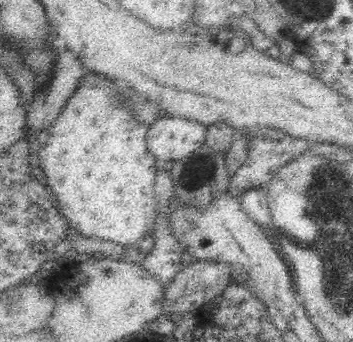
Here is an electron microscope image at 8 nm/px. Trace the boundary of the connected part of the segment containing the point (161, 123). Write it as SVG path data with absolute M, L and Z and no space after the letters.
M160 116L149 125L147 147L157 161L176 162L188 156L206 140L206 127L182 117Z

